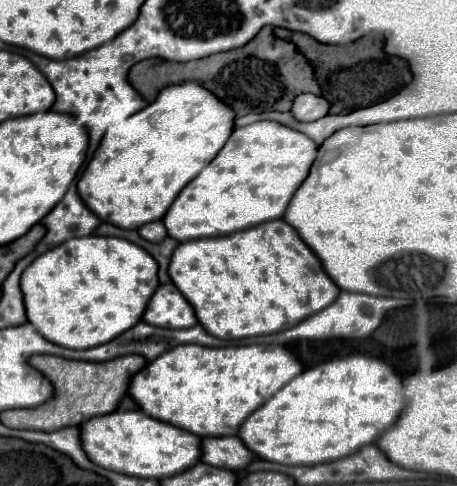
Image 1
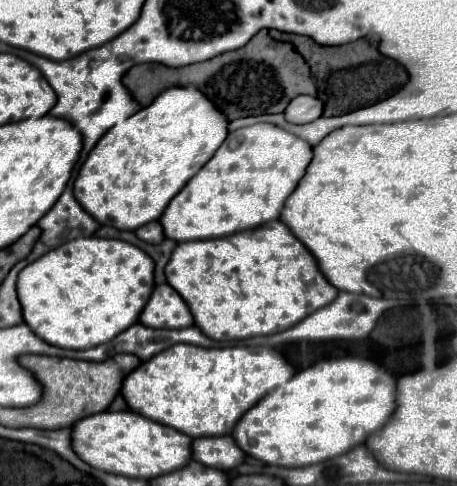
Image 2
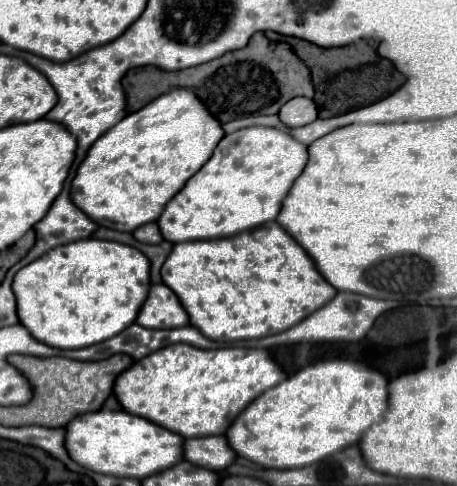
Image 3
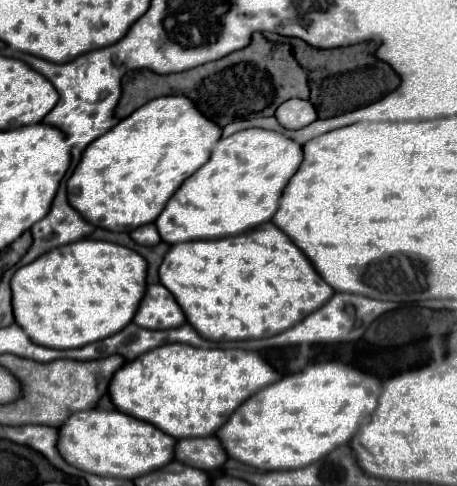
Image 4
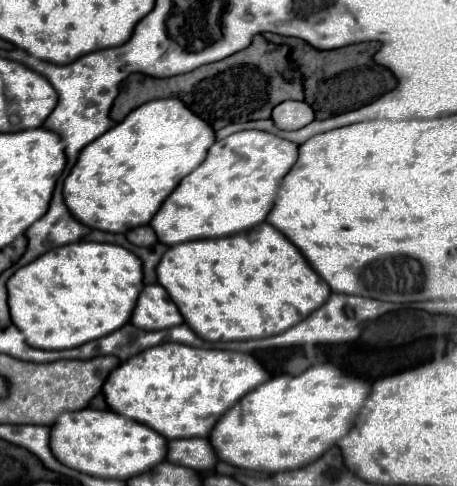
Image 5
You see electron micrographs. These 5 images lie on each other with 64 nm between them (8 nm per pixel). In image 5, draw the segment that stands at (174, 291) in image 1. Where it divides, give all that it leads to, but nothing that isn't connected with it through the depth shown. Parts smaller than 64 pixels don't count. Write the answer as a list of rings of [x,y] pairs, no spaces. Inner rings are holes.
[[[150,284],[144,286],[130,322],[142,330],[164,330],[178,326],[184,320],[168,292],[164,292],[160,284]]]

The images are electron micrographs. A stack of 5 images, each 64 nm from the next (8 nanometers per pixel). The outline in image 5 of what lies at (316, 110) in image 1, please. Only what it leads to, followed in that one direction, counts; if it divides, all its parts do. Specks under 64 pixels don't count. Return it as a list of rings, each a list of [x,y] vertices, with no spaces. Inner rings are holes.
[[[288,100],[272,110],[272,120],[280,130],[298,130],[314,120],[314,110],[306,102]]]

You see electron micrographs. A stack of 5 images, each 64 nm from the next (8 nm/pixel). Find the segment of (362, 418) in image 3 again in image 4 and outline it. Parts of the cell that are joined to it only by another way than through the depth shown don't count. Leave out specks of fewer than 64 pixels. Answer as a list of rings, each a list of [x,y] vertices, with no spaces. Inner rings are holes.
[[[318,362],[318,364],[310,364],[306,366],[302,372],[298,374],[290,374],[290,376],[284,376],[282,380],[278,380],[276,384],[270,384],[268,388],[262,388],[260,392],[256,392],[256,396],[252,396],[252,400],[246,400],[234,414],[232,418],[228,418],[228,424],[216,434],[220,438],[220,442],[224,444],[224,450],[228,452],[230,458],[236,458],[240,462],[246,462],[254,468],[260,468],[260,470],[292,470],[292,468],[304,468],[312,462],[316,462],[318,458],[324,458],[328,456],[334,448],[338,446],[344,446],[348,444],[356,432],[368,422],[368,416],[372,416],[372,412],[376,410],[376,404],[378,404],[378,396],[380,396],[380,380],[372,374],[366,374],[366,372],[360,372],[358,368],[350,366],[350,364],[344,364],[344,362]]]

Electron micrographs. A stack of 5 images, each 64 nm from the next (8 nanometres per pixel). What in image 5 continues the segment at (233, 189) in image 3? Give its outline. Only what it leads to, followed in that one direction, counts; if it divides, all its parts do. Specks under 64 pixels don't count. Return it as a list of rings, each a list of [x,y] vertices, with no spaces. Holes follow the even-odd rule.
[[[242,130],[230,134],[228,138],[212,144],[206,160],[178,184],[172,196],[168,196],[168,200],[162,204],[160,212],[156,212],[150,226],[154,228],[158,240],[168,246],[196,238],[222,238],[250,230],[252,226],[262,224],[270,214],[280,182],[286,176],[286,172],[292,170],[296,160],[298,160],[298,146],[276,134],[262,130]]]

